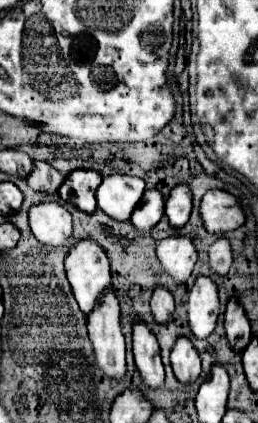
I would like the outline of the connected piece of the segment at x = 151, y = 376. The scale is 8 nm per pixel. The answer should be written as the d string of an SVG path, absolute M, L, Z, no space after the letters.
M141 320L133 322L133 354L145 384L151 388L159 388L159 384L163 384L165 380L159 344L151 328Z

